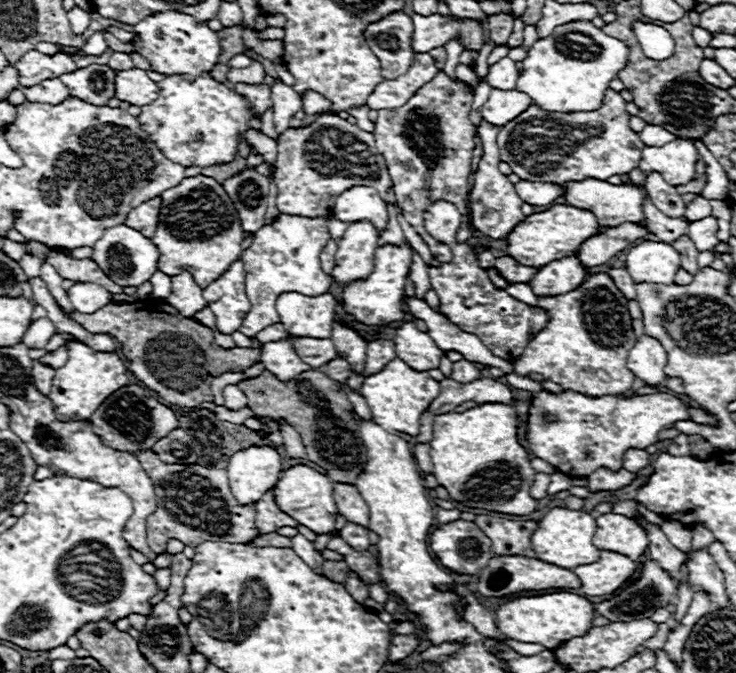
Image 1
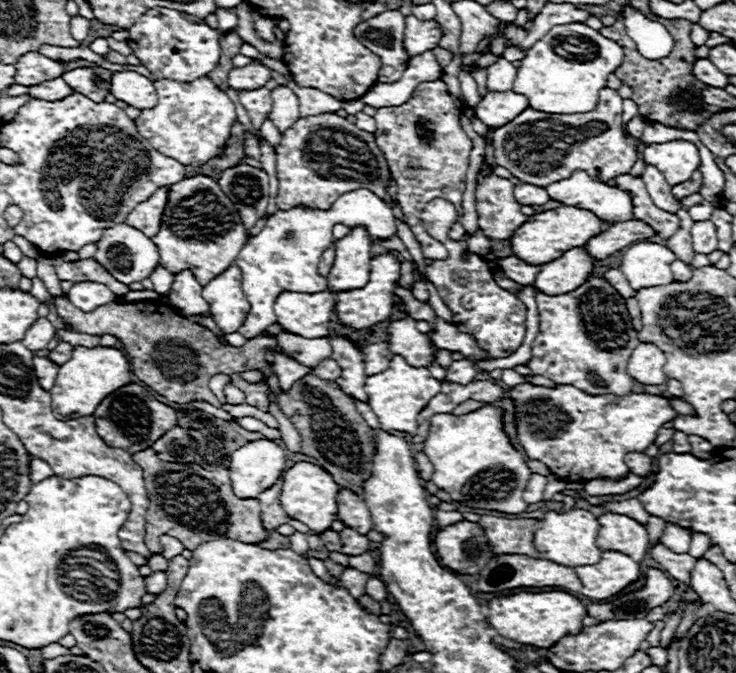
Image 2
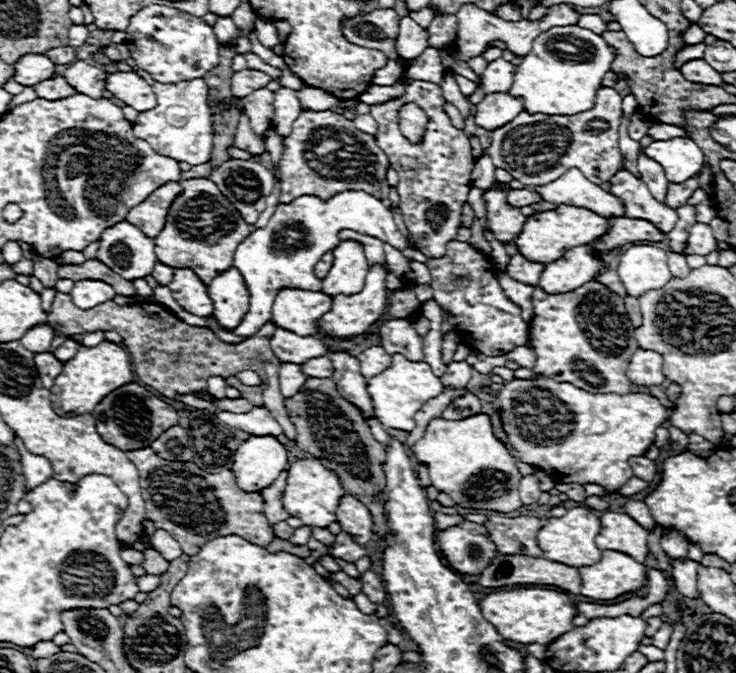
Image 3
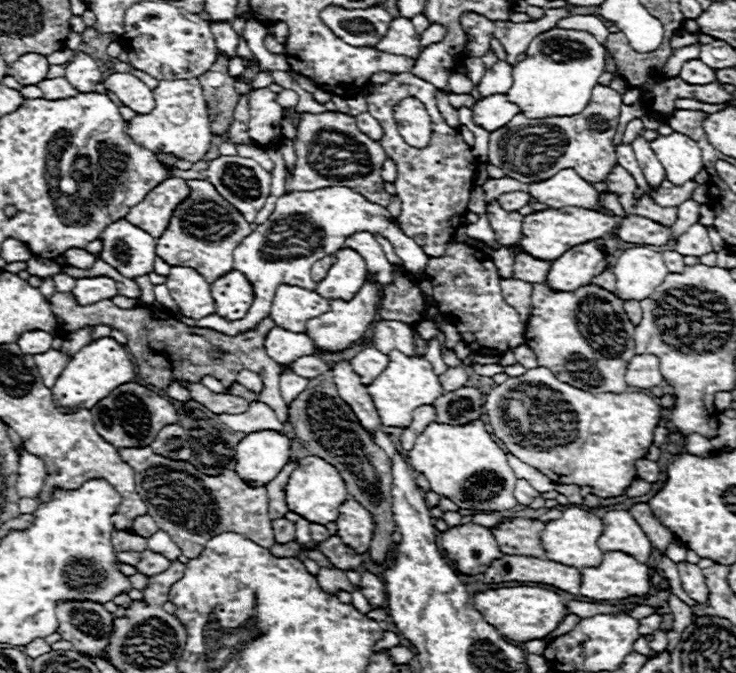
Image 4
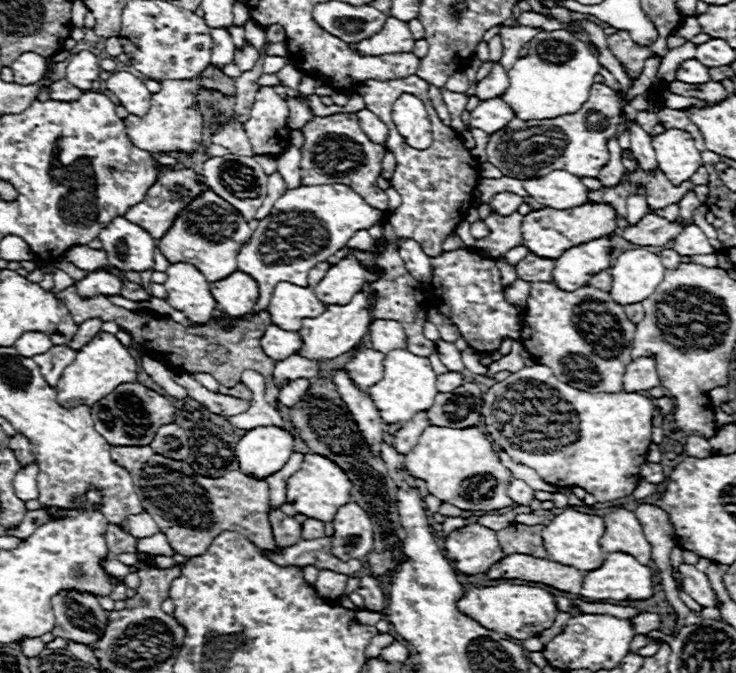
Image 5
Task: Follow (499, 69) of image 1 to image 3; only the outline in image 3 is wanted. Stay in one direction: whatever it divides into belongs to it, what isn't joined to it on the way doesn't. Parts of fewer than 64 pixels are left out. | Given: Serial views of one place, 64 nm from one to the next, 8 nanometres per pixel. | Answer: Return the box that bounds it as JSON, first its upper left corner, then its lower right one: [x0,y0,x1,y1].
[482,58,514,94]

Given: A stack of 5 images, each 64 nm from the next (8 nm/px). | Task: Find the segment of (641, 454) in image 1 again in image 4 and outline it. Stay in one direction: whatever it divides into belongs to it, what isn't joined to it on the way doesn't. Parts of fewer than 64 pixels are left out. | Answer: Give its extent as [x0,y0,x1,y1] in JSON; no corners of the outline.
[636,458,660,482]

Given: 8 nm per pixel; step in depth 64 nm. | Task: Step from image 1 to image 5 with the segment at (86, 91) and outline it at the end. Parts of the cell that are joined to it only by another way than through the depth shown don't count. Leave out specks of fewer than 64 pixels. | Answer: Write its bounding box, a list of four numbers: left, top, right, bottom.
[66,52,102,90]

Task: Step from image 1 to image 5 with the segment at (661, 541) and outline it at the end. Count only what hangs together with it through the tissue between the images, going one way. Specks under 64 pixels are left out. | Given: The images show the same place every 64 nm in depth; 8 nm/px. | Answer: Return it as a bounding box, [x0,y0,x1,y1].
[680,564,718,608]

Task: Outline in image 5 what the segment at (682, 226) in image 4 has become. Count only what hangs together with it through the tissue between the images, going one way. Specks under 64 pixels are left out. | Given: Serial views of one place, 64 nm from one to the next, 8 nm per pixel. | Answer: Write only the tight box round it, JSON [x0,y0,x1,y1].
[678,190,702,224]

